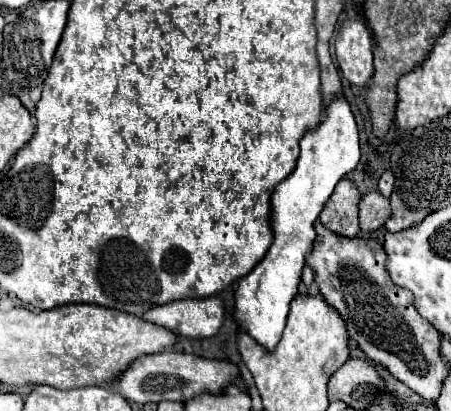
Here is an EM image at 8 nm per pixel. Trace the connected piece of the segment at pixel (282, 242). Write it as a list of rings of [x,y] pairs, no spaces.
[[[337,98],[335,104],[325,108],[321,124],[303,136],[301,154],[295,164],[295,170],[275,188],[271,200],[273,208],[271,226],[275,232],[273,244],[265,254],[265,258],[247,276],[239,280],[239,288],[235,292],[235,318],[239,328],[249,332],[267,350],[275,348],[275,344],[283,334],[289,302],[297,294],[301,270],[307,254],[311,252],[315,236],[313,222],[319,218],[337,182],[347,172],[355,170],[359,156],[361,154],[359,154],[357,122],[349,110],[347,100]]]

